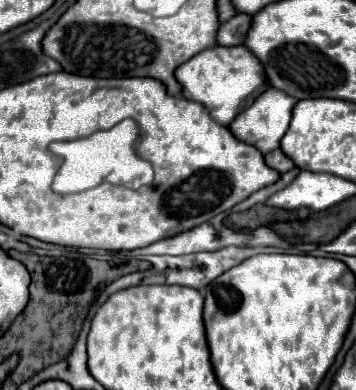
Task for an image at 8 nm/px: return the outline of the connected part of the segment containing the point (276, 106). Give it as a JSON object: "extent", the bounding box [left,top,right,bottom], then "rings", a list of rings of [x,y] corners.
{"extent":[229,88,295,154],"rings":[[[275,88],[265,90],[247,110],[243,110],[231,124],[229,130],[233,132],[233,136],[241,142],[247,142],[251,146],[255,146],[261,154],[263,152],[271,152],[271,148],[279,148],[279,140],[283,138],[283,134],[289,128],[291,122],[291,110],[295,106],[295,98],[287,96],[285,92],[279,92]]]}

